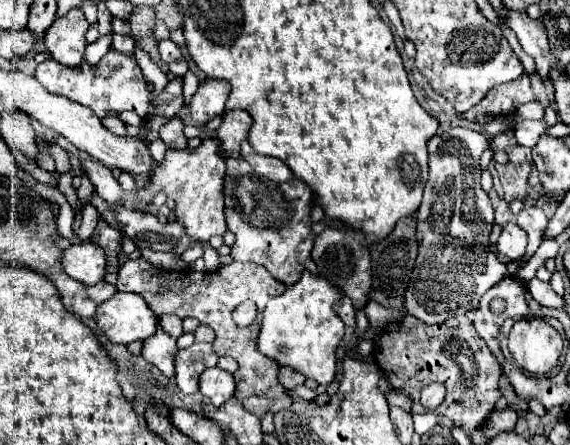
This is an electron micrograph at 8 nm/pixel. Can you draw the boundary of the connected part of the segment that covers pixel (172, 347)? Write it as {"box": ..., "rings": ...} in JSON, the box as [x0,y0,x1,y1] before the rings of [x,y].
{"box":[142,324,178,378],"rings":[[[160,324],[156,334],[142,342],[142,356],[154,366],[158,366],[166,378],[174,378],[176,352],[178,352],[176,338],[170,338],[170,334],[166,334]]]}

